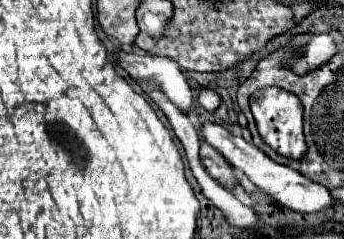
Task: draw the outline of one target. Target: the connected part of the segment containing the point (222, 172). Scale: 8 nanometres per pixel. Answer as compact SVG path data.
M207 142L201 144L199 156L201 156L201 164L203 164L205 170L211 174L211 178L221 180L221 182L225 182L227 186L237 186L237 184L239 184L239 182L235 180L235 176L233 176L233 168L229 166L229 162L227 162L215 148L211 148Z

